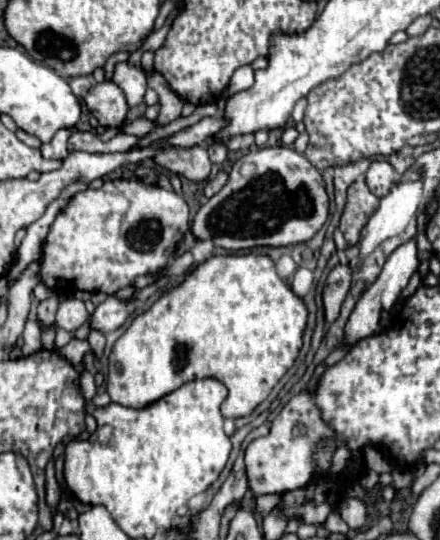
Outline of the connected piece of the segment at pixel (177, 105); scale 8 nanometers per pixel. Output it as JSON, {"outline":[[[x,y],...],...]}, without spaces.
{"outline":[[[153,74],[149,78],[149,86],[159,94],[161,98],[161,112],[157,116],[159,124],[169,124],[175,118],[181,116],[181,108],[183,108],[183,100],[165,84],[165,80],[161,78],[161,74]]]}

